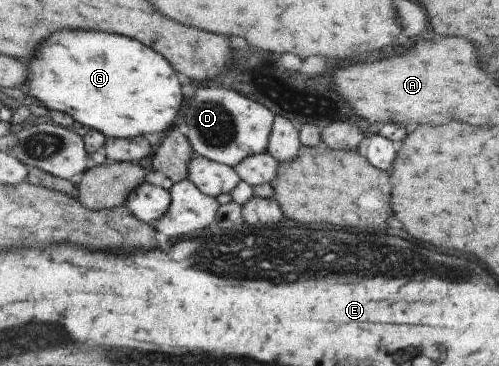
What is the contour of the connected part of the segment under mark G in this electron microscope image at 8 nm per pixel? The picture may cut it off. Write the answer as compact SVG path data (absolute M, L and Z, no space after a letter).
M63 30L53 34L43 50L26 63L29 66L29 82L18 87L21 91L41 102L47 109L71 115L81 125L100 130L108 138L161 134L176 126L177 118L181 117L185 100L179 74L165 56L153 48L147 48L139 40L107 32Z

